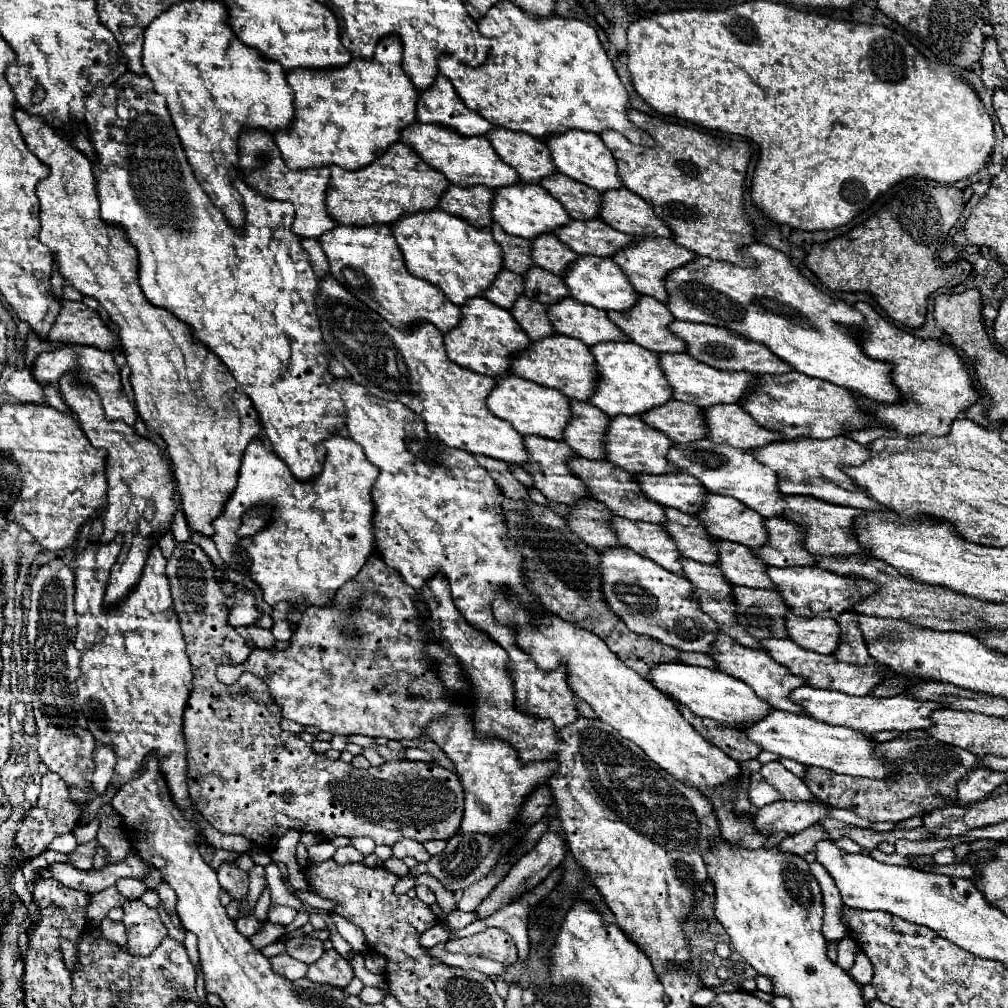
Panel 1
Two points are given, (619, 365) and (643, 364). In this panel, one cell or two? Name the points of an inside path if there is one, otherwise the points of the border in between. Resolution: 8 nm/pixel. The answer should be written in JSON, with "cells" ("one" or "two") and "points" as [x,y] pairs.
{"cells":"one","points":[[627,374]]}

